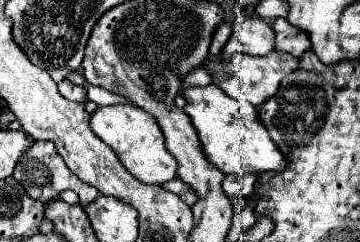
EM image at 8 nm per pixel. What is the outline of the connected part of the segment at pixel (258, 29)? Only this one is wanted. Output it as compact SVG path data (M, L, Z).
M237 19L233 35L223 47L223 59L231 59L231 55L243 51L249 55L267 55L275 47L275 33L271 25L263 19Z

